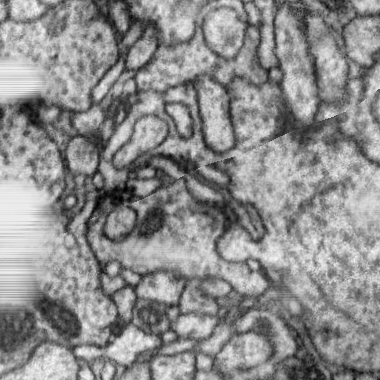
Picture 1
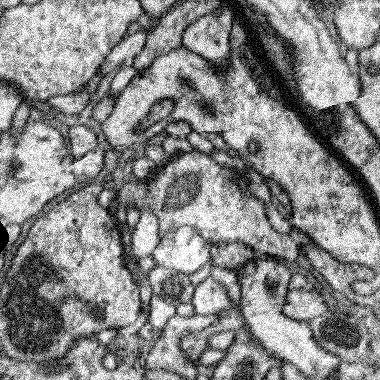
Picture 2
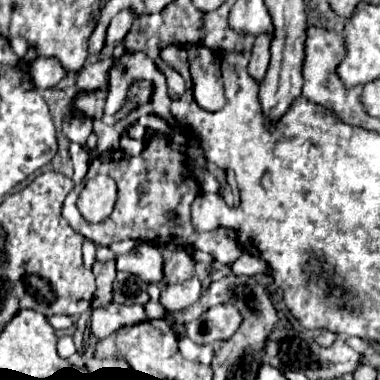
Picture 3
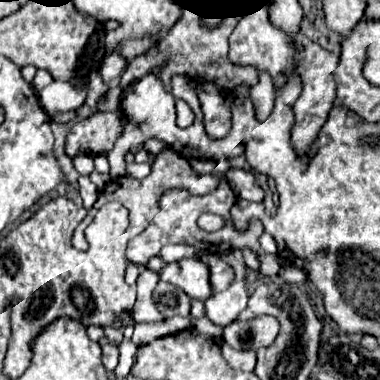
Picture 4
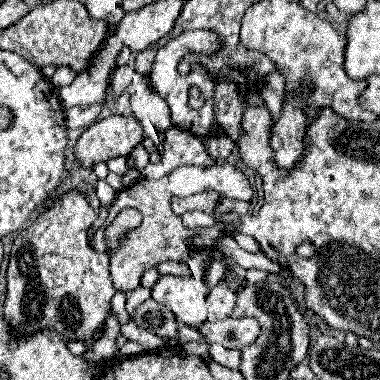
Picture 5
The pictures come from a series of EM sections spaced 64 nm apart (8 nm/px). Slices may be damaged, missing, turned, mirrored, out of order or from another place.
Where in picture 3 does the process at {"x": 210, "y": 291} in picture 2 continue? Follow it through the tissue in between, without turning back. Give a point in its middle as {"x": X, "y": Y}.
{"x": 174, "y": 297}

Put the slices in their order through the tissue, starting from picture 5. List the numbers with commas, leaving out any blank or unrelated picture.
5, 4, 3, 1, 2

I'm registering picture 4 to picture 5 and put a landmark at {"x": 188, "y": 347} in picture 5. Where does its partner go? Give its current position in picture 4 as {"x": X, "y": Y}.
{"x": 200, "y": 329}

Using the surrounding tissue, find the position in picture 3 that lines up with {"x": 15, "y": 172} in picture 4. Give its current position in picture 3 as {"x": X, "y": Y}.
{"x": 6, "y": 142}

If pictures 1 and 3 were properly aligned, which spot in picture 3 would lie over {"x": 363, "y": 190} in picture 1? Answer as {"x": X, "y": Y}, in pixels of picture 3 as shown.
{"x": 336, "y": 153}

